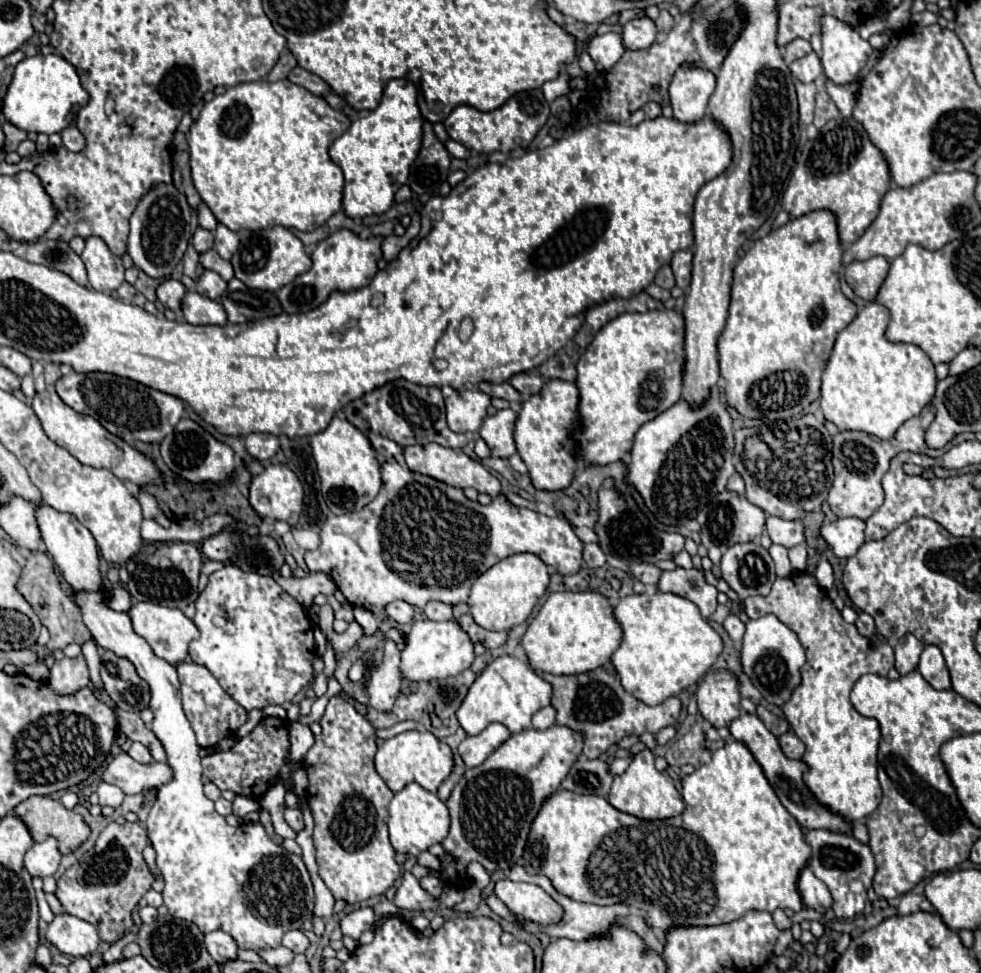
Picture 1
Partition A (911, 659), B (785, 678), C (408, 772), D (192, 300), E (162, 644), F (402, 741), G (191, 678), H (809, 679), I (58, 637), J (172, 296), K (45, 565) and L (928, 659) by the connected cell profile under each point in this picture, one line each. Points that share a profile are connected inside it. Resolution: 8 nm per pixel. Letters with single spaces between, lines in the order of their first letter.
A
B
C F
D
E
G
H
I K
J
L

